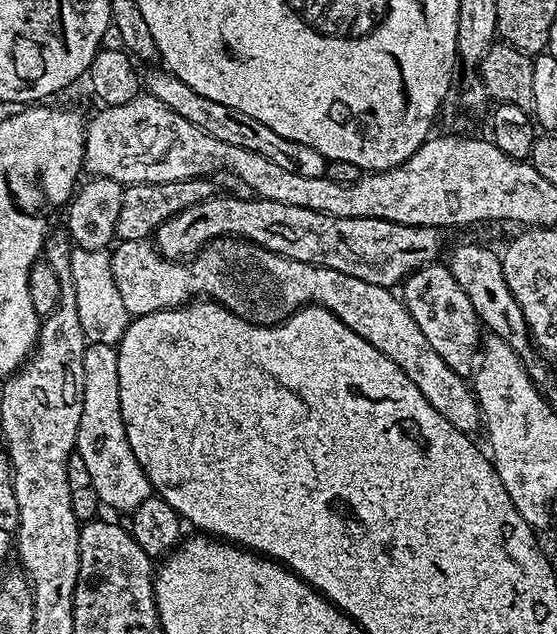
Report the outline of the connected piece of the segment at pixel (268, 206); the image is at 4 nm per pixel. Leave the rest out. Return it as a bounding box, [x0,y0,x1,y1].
[153,195,444,286]

